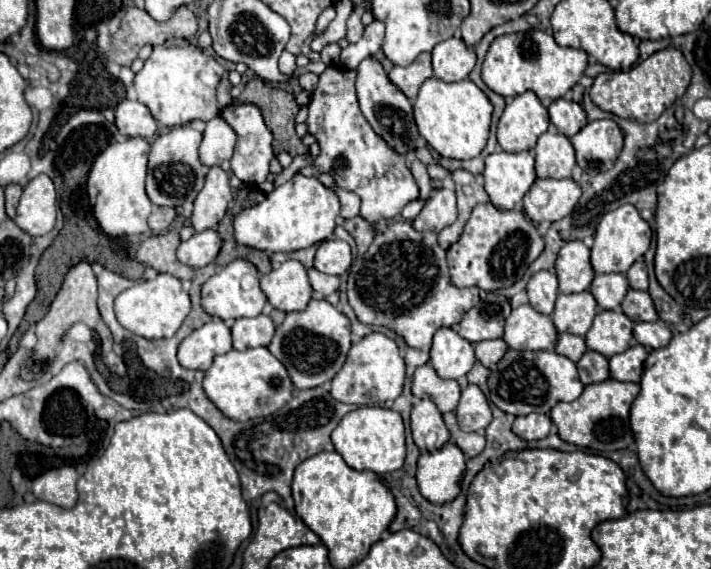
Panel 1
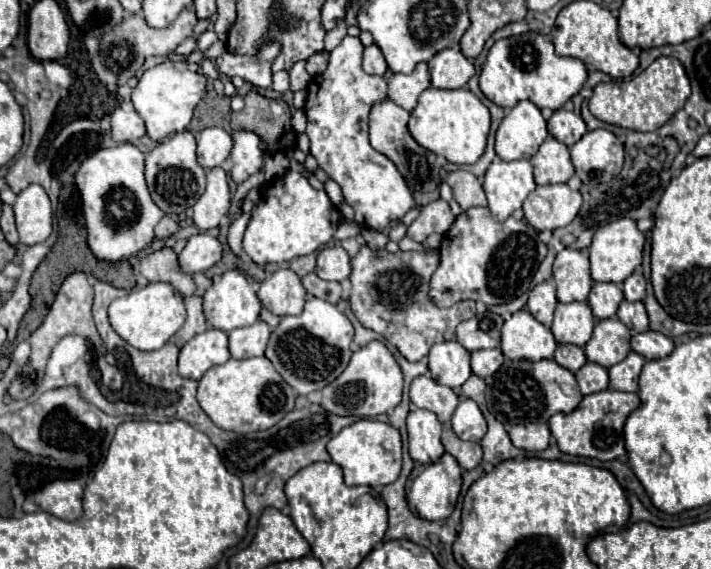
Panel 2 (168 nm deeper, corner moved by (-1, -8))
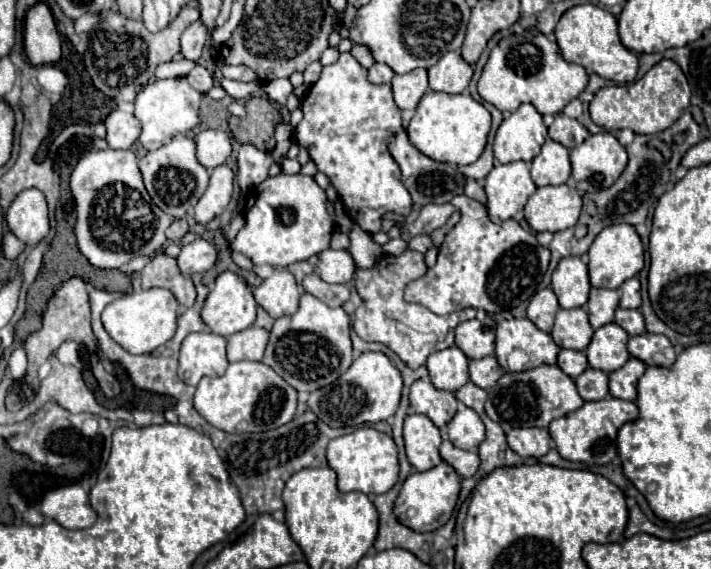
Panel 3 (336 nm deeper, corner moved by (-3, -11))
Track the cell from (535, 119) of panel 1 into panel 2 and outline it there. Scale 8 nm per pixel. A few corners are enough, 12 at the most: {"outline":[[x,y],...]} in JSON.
{"outline":[[520,101],[496,131],[496,155],[530,159],[548,137],[532,101]]}

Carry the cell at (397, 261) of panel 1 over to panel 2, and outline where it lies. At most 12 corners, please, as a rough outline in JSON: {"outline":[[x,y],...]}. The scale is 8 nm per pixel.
{"outline":[[366,245],[350,307],[408,361],[454,339],[474,301],[438,309],[438,253]]}

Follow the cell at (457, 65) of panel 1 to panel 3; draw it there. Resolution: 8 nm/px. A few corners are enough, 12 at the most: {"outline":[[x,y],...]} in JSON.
{"outline":[[448,52],[428,70],[430,88],[462,94],[472,66]]}

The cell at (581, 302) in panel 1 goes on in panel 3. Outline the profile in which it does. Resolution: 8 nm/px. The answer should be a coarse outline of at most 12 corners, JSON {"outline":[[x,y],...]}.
{"outline":[[560,308],[550,334],[586,350],[594,330],[584,308]]}

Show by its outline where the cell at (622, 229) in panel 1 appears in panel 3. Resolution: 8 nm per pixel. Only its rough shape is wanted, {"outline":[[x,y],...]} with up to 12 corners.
{"outline":[[634,226],[604,228],[588,250],[590,284],[620,288],[644,268]]}

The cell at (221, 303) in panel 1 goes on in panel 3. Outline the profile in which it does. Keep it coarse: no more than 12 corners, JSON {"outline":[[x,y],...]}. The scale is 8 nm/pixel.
{"outline":[[222,272],[202,320],[224,338],[250,328],[256,300],[246,280]]}

